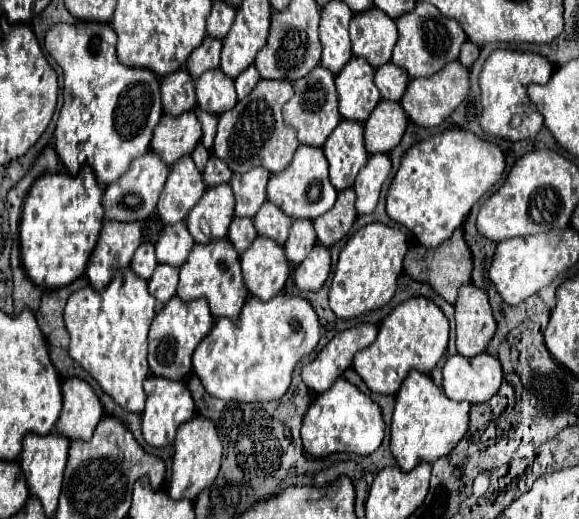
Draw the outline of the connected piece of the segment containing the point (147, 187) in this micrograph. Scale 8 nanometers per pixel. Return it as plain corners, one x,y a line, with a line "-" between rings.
149,149
141,157
133,159
129,169
105,189
105,195
103,195
105,219
115,219
115,221
143,221
143,219
147,219
157,207
157,199
165,185
167,175
169,175
169,167
153,149

